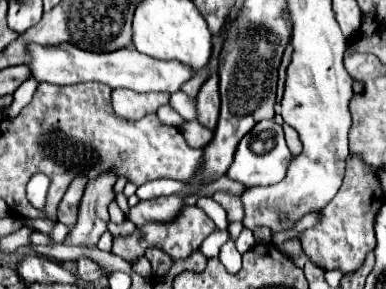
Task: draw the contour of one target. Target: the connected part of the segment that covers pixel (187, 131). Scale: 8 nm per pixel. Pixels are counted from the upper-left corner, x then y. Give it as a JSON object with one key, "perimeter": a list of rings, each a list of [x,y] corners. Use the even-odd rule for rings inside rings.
{"perimeter":[[[184,121],[180,131],[190,147],[202,147],[202,149],[212,141],[212,135],[214,135],[212,131],[202,127],[198,121]]]}

